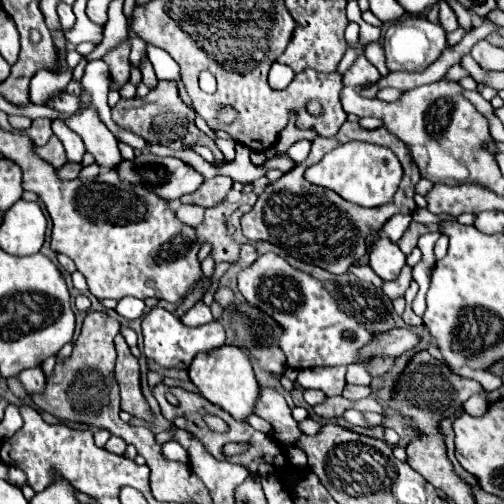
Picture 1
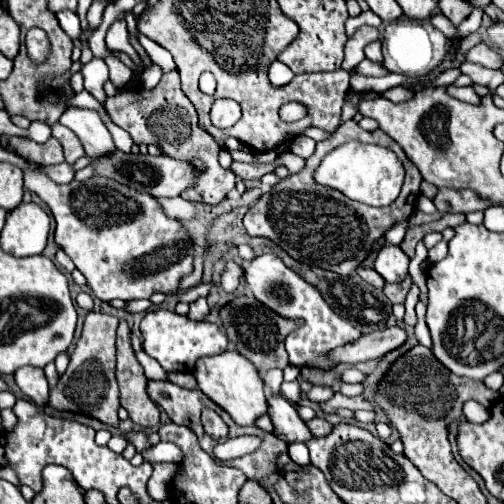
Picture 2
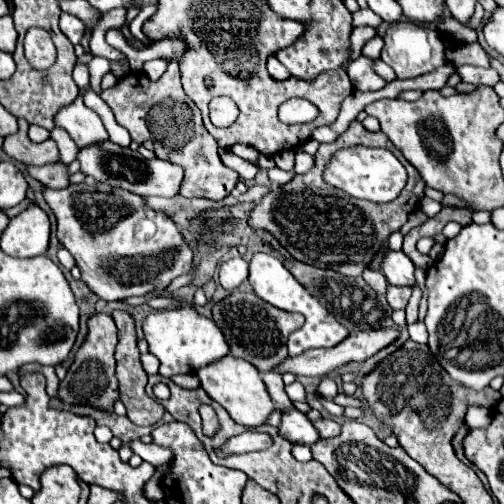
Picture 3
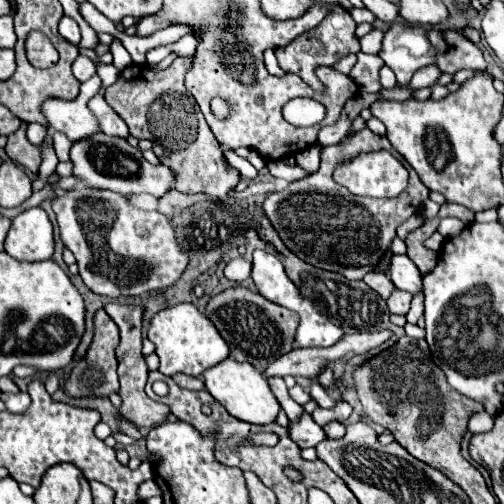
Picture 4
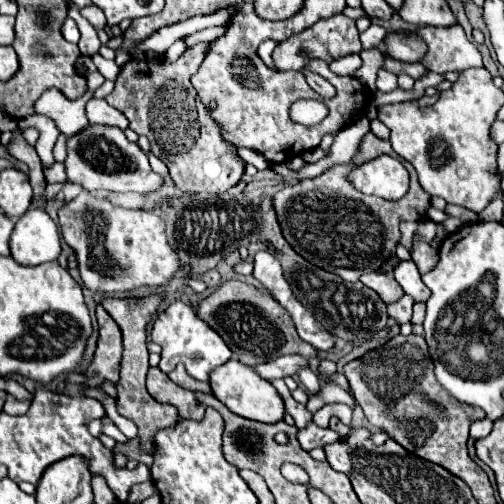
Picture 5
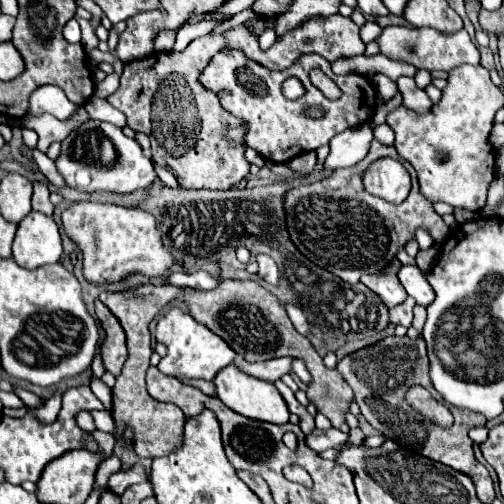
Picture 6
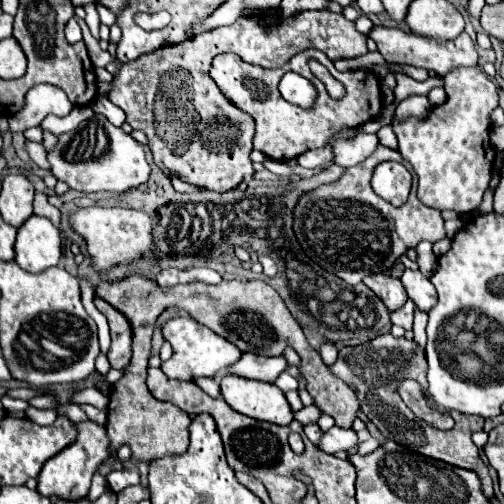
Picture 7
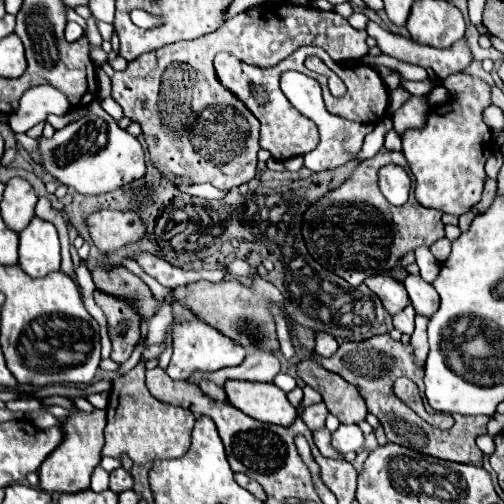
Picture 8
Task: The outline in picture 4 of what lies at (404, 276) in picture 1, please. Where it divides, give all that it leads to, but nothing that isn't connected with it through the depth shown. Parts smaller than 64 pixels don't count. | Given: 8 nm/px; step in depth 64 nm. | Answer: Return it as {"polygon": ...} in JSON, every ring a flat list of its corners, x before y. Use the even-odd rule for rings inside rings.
{"polygon":[[394,290,386,302,388,302,388,308,390,308,392,314,406,314,410,300,412,300,412,294,410,292]]}

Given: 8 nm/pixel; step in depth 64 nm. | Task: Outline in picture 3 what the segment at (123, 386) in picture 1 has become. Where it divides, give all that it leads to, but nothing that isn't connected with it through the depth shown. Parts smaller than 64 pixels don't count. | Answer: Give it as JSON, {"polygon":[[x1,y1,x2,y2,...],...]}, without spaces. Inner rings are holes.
{"polygon":[[116,310,116,312,112,314,112,318,114,318,116,326,118,326,118,338,120,338,120,340,118,340,118,346,116,346,116,362,118,362,118,366,116,366,116,376,118,376,118,382,120,382,120,400,122,400,122,404,126,406,128,418,130,418,134,424,138,426,154,426,154,424,158,424,158,422,162,420,162,416,164,416,164,406,162,406,160,402,152,400,152,398,144,392,144,386,146,386,148,376,146,376,146,372,144,372,142,364,140,364,140,352,138,352,138,346,136,346,134,320,132,320,130,314,120,312,120,310]]}

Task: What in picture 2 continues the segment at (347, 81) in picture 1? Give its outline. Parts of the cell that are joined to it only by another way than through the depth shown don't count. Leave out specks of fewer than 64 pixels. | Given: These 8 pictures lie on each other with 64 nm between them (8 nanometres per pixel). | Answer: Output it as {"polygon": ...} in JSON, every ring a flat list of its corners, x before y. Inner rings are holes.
{"polygon":[[362,60,356,68,354,68,356,74,360,76,386,76,388,70,382,66,382,64,376,64,376,62,370,62,370,60]]}

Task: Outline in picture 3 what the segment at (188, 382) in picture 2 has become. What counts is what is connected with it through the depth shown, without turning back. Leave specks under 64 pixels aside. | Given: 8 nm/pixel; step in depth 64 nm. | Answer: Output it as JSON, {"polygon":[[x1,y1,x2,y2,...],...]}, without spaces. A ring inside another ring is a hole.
{"polygon":[[178,374,178,376,172,376,170,380,178,386,182,386,182,388,190,388,190,390,200,386,200,380,198,380,196,374]]}

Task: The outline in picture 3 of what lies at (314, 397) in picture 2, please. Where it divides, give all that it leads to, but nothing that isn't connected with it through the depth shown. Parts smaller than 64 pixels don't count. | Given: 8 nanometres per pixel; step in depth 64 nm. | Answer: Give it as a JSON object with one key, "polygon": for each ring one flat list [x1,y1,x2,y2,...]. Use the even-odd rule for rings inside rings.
{"polygon":[[322,378,322,382,320,382,316,392,322,398,334,398,338,394,338,388,336,388,336,382,332,378]]}

